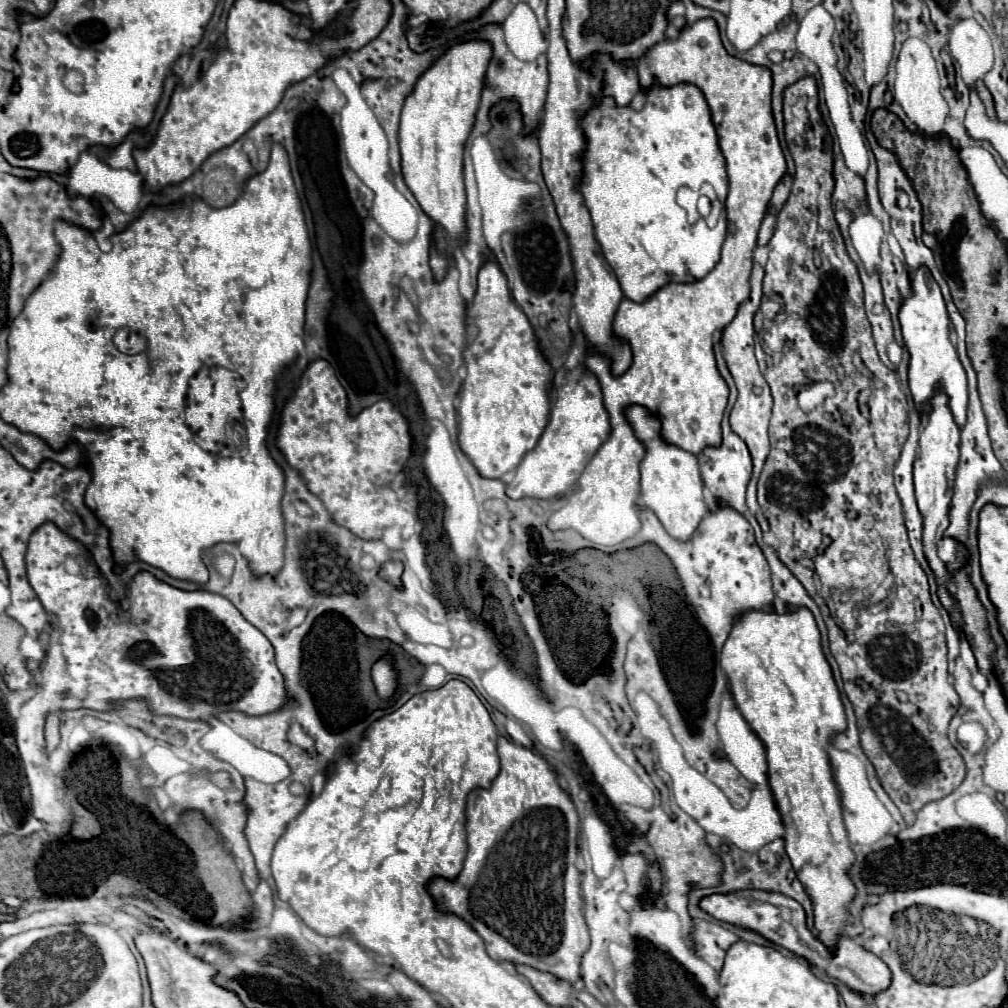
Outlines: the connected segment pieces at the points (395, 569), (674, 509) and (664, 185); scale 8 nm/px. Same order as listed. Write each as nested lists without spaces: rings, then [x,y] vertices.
[[[395,559],[383,563],[383,567],[379,569],[379,577],[385,579],[387,583],[391,583],[395,589],[403,589],[401,575],[403,575],[403,563],[395,561]]]
[[[627,407],[627,423],[631,423],[635,437],[643,443],[643,447],[647,447],[647,455],[643,457],[643,463],[639,463],[641,503],[659,517],[669,535],[681,541],[691,539],[699,521],[707,515],[697,457],[689,451],[683,451],[681,447],[663,443],[663,439],[659,439],[659,419],[651,419],[643,407]]]
[[[655,81],[649,89],[643,89],[643,95],[645,105],[639,111],[633,107],[615,107],[615,99],[611,97],[593,99],[591,111],[581,119],[585,149],[581,155],[583,175],[577,185],[591,213],[595,239],[601,245],[603,257],[615,271],[623,295],[635,303],[647,301],[659,287],[669,283],[695,283],[695,279],[707,277],[715,269],[715,263],[719,263],[727,233],[725,215],[715,227],[709,227],[703,219],[689,225],[685,209],[675,201],[679,187],[693,185],[693,189],[701,189],[703,183],[713,185],[721,203],[727,199],[727,167],[703,91],[693,83],[663,87]]]

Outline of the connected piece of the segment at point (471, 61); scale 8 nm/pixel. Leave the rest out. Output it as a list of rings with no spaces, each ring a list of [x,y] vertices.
[[[471,39],[449,47],[415,83],[401,111],[399,147],[403,177],[421,209],[439,223],[453,245],[461,243],[465,229],[465,185],[463,185],[463,145],[473,127],[475,111],[491,47],[487,41]]]

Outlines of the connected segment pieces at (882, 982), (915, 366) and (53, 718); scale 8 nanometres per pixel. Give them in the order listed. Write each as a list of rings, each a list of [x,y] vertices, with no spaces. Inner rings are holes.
[[[775,891],[713,893],[713,895],[703,897],[699,901],[699,907],[719,921],[725,921],[725,923],[731,923],[731,925],[737,925],[737,927],[743,927],[743,929],[763,935],[767,941],[781,945],[781,947],[789,949],[791,953],[807,959],[817,969],[825,971],[829,977],[843,981],[845,985],[849,985],[855,991],[875,995],[889,987],[889,981],[891,981],[889,967],[877,955],[865,951],[857,939],[851,939],[845,935],[839,937],[835,951],[831,951],[831,947],[827,947],[813,931],[807,929],[807,915],[803,911],[803,905],[787,895],[779,895]]]
[[[917,267],[913,273],[909,273],[909,295],[905,295],[899,305],[899,323],[901,323],[905,347],[911,353],[909,385],[919,411],[927,411],[929,409],[927,399],[931,399],[931,395],[937,389],[945,389],[945,393],[951,397],[949,407],[955,415],[955,421],[959,427],[963,427],[967,417],[967,399],[969,399],[967,375],[949,339],[949,317],[941,289],[935,283],[935,279],[931,279],[931,273],[925,267]]]
[[[49,713],[47,717],[47,725],[45,725],[45,739],[47,739],[47,749],[53,751],[57,749],[59,741],[61,741],[61,735],[59,735],[59,715],[57,713]]]

